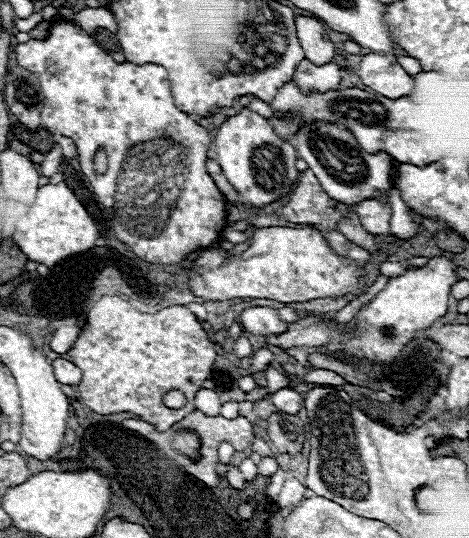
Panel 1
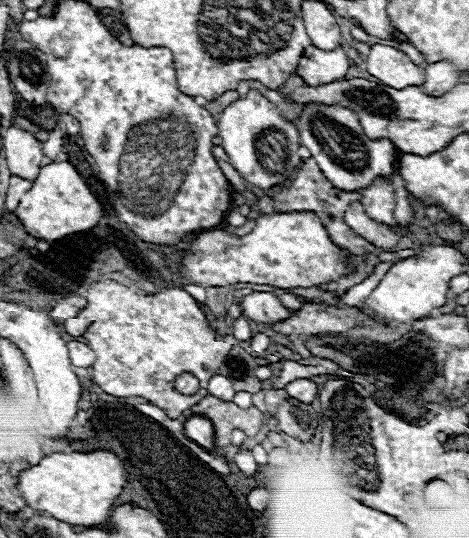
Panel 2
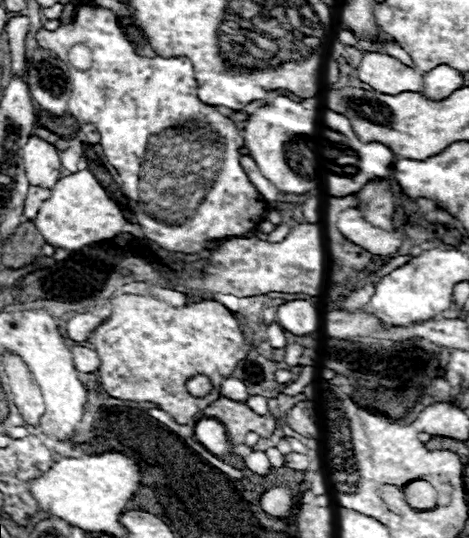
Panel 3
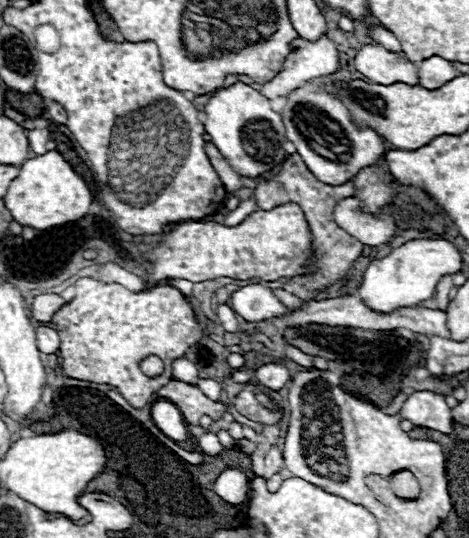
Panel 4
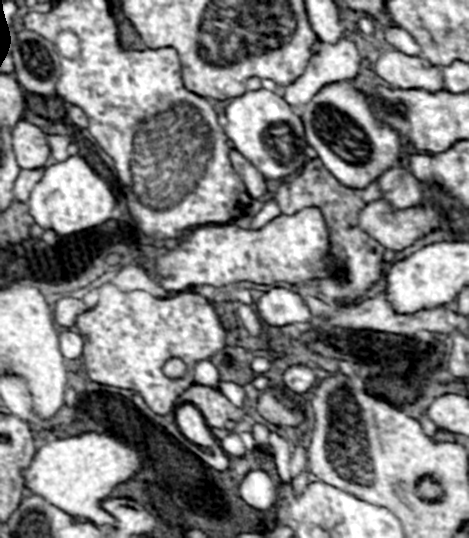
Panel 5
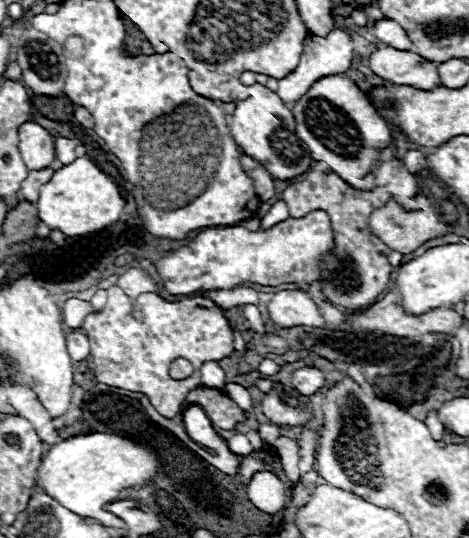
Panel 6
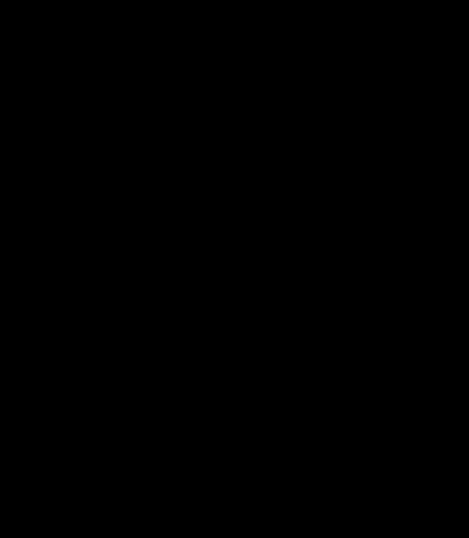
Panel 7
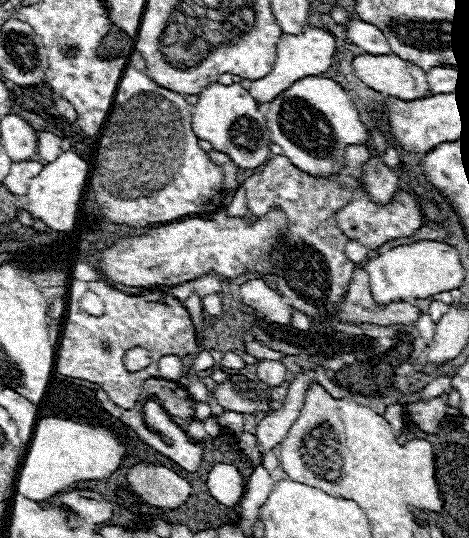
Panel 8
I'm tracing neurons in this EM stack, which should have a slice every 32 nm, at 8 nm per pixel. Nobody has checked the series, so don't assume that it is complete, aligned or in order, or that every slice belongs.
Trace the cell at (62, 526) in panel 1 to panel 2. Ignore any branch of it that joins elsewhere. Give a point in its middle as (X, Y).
(77, 488)

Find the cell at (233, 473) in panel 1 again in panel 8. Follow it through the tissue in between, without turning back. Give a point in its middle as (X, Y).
(196, 431)

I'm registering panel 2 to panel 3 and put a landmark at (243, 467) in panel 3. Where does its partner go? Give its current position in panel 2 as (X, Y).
(231, 461)

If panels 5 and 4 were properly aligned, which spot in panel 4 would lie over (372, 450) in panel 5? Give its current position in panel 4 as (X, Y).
(348, 445)

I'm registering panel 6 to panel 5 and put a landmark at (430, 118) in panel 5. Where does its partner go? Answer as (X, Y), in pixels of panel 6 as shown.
(423, 114)

